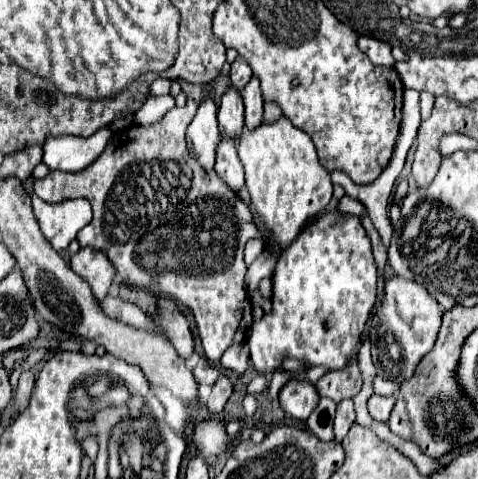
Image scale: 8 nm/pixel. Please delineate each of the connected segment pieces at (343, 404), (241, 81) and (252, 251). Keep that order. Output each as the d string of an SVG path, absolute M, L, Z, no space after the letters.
M344 399L338 403L338 413L336 413L336 419L334 419L334 439L340 441L348 429L352 427L356 415L354 415L354 403L352 399Z
M238 57L238 59L232 63L232 71L230 71L232 85L234 85L238 91L242 91L242 89L246 87L246 83L250 81L250 77L252 77L250 65L248 65L242 57Z
M252 239L250 245L246 245L246 265L250 265L264 249L264 241L262 239Z

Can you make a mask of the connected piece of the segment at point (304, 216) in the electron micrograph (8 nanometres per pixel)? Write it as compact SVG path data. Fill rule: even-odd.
M280 117L274 123L262 123L256 129L244 129L238 137L238 155L246 171L246 187L256 211L272 229L272 239L288 247L308 219L320 215L332 199L330 173L320 165L312 139L292 127L290 119Z

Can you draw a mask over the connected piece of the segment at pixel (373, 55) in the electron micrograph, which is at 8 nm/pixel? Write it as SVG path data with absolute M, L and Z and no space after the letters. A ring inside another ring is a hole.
M362 35L358 37L358 49L362 53L368 55L368 59L374 63L374 65L384 65L384 67L392 67L394 63L394 57L390 53L390 45L388 43L382 43L374 37L368 37L368 35Z

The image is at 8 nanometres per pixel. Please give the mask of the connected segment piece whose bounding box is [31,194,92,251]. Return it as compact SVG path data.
M33 194L31 201L40 229L56 251L68 249L68 245L76 239L76 233L92 219L92 209L86 199L72 199L70 203L46 205L38 195Z

